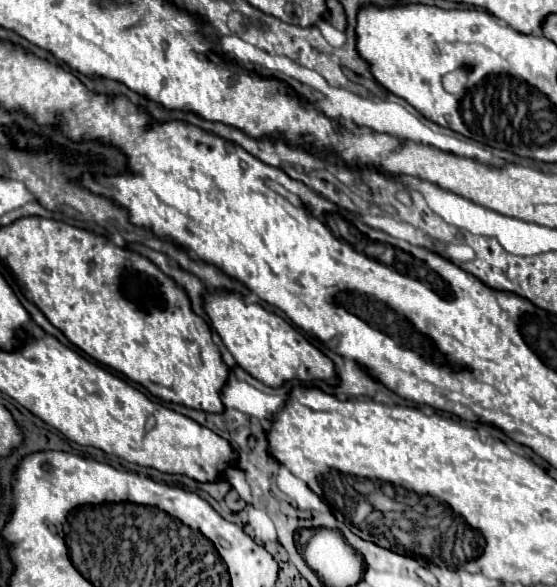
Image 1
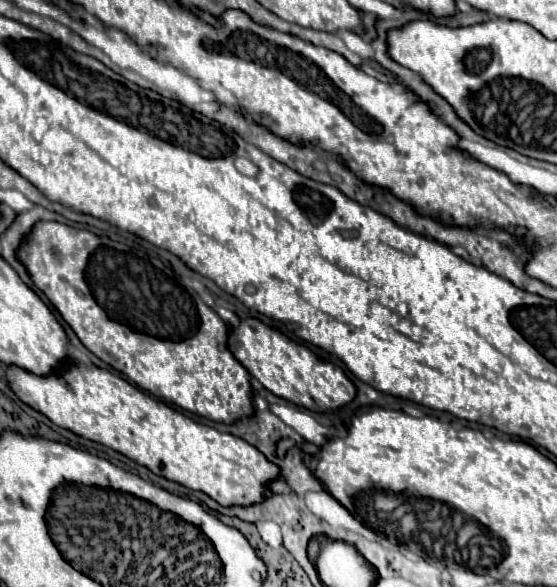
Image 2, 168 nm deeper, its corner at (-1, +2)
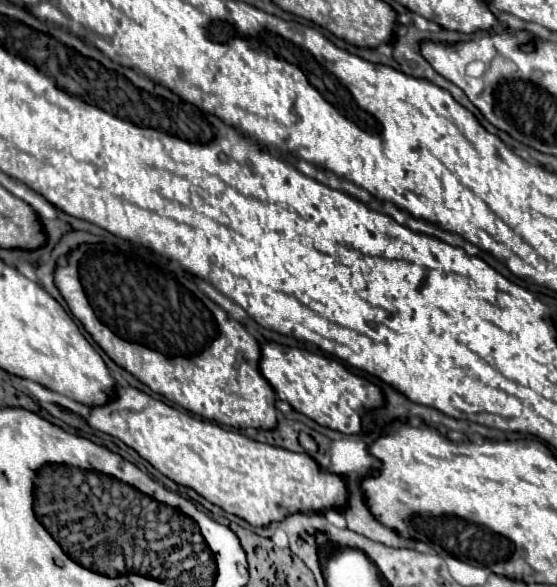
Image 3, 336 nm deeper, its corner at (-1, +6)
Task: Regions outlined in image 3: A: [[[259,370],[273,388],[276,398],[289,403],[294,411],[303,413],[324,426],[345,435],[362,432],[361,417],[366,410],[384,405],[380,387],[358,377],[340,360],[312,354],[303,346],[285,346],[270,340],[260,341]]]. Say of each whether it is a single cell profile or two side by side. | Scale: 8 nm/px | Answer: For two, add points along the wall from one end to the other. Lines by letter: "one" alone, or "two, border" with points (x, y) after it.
A: one

